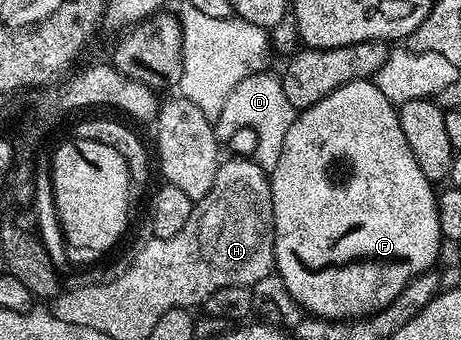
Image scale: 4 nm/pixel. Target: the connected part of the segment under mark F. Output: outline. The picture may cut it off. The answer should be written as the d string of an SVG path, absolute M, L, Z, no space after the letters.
M369 79L363 81L352 81L343 87L339 87L335 91L331 91L331 95L327 95L323 99L319 99L319 103L315 103L310 109L302 109L298 112L297 117L291 123L291 131L287 131L287 139L283 139L283 151L279 155L279 163L271 170L271 184L273 186L273 214L275 215L275 255L277 256L277 264L275 266L276 276L283 279L283 283L291 291L291 295L301 306L306 314L312 315L314 318L325 318L333 321L356 321L357 318L367 318L373 313L379 313L396 300L401 291L408 287L408 284L416 277L423 273L428 273L434 268L433 264L437 261L437 256L441 253L441 244L443 238L441 236L441 228L439 227L439 211L437 210L438 194L435 192L434 182L427 179L427 175L423 175L423 171L419 167L419 163L415 159L415 155L411 151L411 147L407 143L407 135L403 135L403 127L399 123L399 115L397 114L398 106L392 105L387 99L387 95L383 95L383 91L379 91L379 87Z

